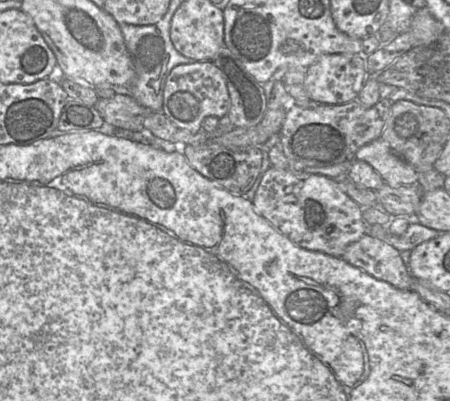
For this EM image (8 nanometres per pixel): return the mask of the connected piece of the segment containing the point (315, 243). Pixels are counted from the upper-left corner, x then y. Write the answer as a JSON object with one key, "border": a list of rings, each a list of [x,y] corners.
{"border":[[[271,166],[261,178],[252,200],[254,208],[277,231],[304,249],[341,257],[345,248],[367,234],[363,208],[343,192],[338,182],[323,175],[294,173]]]}

